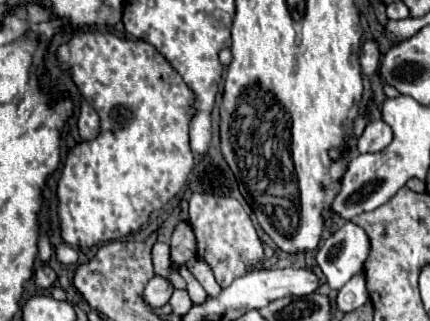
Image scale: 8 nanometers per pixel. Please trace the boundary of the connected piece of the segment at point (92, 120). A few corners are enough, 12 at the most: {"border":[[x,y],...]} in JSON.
{"border":[[86,101],[80,107],[78,131],[84,141],[100,133],[100,117]]}

